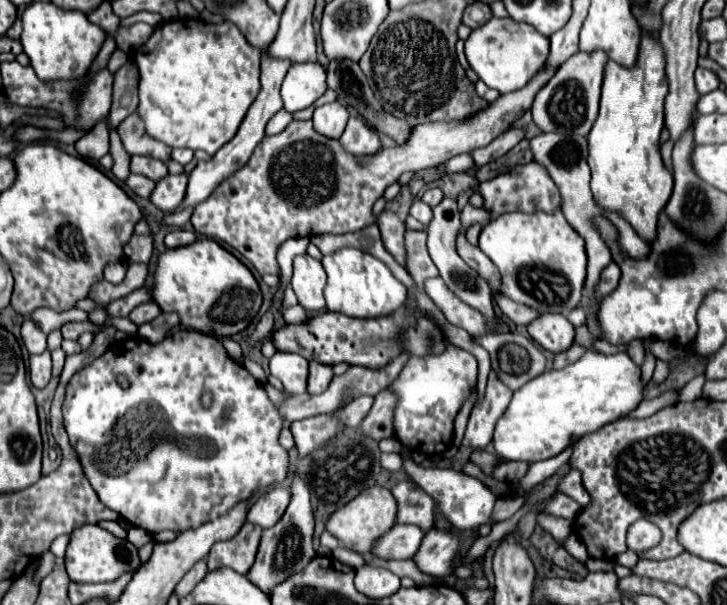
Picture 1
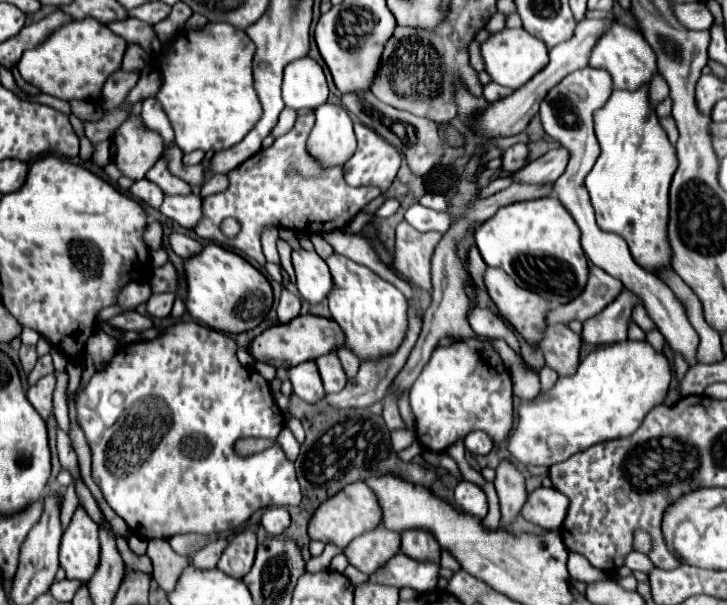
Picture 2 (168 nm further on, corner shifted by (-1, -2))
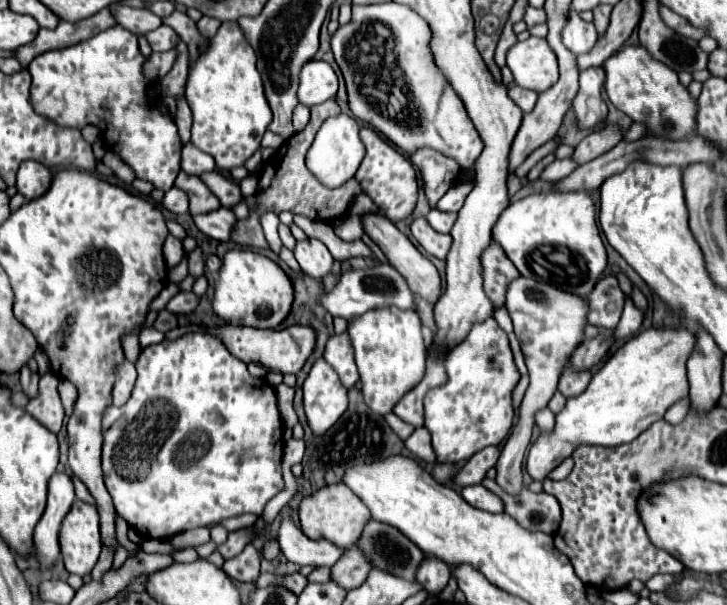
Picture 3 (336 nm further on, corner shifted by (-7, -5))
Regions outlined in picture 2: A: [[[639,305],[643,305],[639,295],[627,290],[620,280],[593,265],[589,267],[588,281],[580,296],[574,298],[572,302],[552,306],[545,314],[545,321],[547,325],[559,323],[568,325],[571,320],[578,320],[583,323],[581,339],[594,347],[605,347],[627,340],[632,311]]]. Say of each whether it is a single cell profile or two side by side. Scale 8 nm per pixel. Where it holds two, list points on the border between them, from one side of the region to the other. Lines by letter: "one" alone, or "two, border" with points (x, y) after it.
A: two, border (624, 288), (600, 311), (582, 322)

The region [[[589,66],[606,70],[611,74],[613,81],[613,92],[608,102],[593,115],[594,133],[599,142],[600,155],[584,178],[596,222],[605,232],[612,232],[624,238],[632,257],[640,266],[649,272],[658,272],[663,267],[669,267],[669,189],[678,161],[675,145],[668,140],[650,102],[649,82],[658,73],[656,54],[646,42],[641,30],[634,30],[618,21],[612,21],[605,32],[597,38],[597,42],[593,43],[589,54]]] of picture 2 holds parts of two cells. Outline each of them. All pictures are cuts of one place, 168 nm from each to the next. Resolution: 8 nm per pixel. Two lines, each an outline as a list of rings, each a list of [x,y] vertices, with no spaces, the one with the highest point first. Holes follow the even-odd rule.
[[[612,21],[605,32],[593,43],[589,54],[589,66],[606,70],[612,76],[613,89],[637,90],[637,87],[649,83],[658,73],[654,50],[642,35],[641,30],[629,28],[618,21]]]
[[[649,83],[637,90],[613,89],[612,95],[603,108],[593,115],[594,133],[599,142],[600,155],[594,167],[585,174],[584,185],[588,191],[596,222],[600,229],[624,238],[636,262],[649,272],[669,267],[670,249],[668,241],[669,189],[678,166],[675,145],[667,138],[660,126],[652,102]]]

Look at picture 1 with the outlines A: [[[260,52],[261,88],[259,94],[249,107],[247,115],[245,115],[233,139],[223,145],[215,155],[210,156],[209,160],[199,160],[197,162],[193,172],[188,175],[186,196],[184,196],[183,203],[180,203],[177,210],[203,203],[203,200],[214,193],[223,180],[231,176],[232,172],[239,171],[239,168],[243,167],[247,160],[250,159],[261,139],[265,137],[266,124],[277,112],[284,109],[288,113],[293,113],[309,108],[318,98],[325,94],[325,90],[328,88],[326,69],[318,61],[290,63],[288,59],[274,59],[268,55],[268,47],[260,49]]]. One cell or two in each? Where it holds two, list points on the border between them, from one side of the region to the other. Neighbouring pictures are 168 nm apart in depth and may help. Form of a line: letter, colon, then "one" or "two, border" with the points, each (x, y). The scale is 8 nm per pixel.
A: two, border (291, 63), (279, 88), (280, 99), (284, 108)

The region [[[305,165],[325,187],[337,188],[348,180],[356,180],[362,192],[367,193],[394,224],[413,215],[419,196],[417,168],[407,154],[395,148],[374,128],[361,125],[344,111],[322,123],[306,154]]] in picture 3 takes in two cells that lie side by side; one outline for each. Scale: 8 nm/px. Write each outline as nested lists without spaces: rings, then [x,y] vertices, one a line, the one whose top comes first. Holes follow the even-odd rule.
[[[344,111],[337,117],[329,117],[320,126],[306,154],[305,165],[325,187],[340,187],[356,176],[366,151],[359,137],[360,129],[361,123]]]
[[[361,125],[359,137],[366,151],[353,179],[359,183],[362,192],[367,193],[378,209],[382,210],[382,214],[394,224],[412,216],[418,201],[419,182],[418,170],[409,156],[395,148],[371,126]]]

